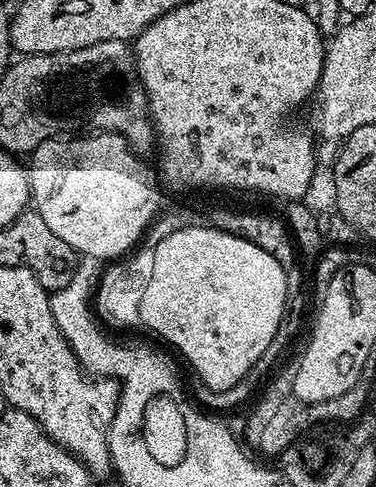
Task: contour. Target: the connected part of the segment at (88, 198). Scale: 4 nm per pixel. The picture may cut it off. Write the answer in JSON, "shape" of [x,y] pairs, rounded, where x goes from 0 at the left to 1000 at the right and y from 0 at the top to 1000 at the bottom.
{"shape":[[[245,271],[231,279],[162,279],[122,287],[85,310],[85,341],[72,343],[82,421],[96,439],[122,452],[128,466],[202,513],[205,524],[269,534],[316,532],[364,503],[359,497],[380,485],[383,470],[426,431],[428,376],[407,343],[402,349],[388,335],[372,333],[372,324],[375,318],[322,275]]]}

